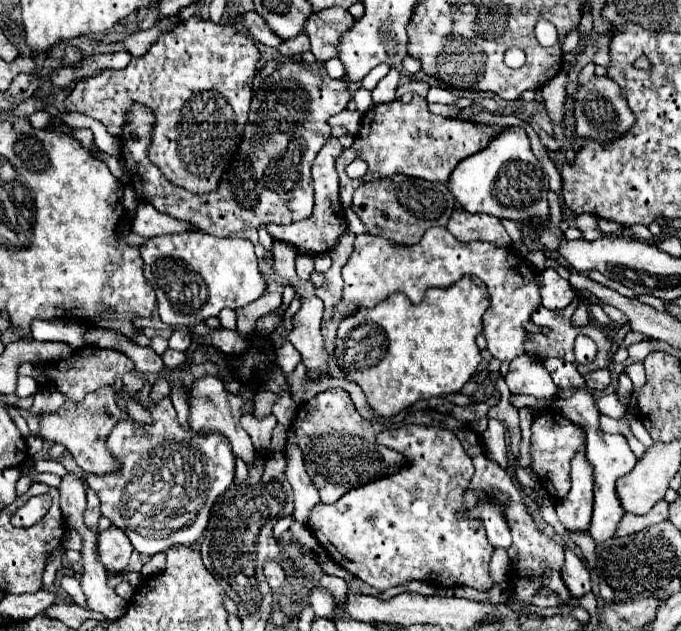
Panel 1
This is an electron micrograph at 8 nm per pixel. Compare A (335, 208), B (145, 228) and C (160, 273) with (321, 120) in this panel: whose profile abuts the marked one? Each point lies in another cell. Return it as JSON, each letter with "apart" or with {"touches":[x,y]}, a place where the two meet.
{"A":{"touches":[312,189]},"B":{"touches":[168,214]},"C":{"touches":[216,236]}}

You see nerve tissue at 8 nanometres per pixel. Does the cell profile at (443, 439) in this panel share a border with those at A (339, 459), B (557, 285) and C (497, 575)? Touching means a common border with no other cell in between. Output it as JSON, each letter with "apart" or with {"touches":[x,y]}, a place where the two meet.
{"A":{"touches":[375,479]},"B":"apart","C":{"touches":[489,565]}}

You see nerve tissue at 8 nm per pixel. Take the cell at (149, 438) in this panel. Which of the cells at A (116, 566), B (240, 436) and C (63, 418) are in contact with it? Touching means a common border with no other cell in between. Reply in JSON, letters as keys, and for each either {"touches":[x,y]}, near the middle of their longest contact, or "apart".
{"A":{"touches":[125,534]},"B":{"touches":[220,435]},"C":{"touches":[110,451]}}

